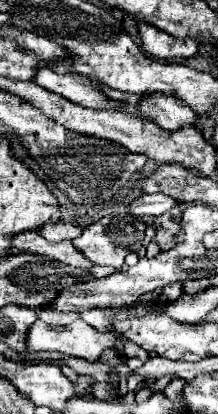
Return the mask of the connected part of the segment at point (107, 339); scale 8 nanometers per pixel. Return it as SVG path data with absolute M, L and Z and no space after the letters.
M80 318L70 326L50 326L38 320L28 330L26 348L28 352L54 350L60 354L78 356L88 362L94 362L106 348L116 350L114 344L116 340L118 340L116 332L98 332Z

